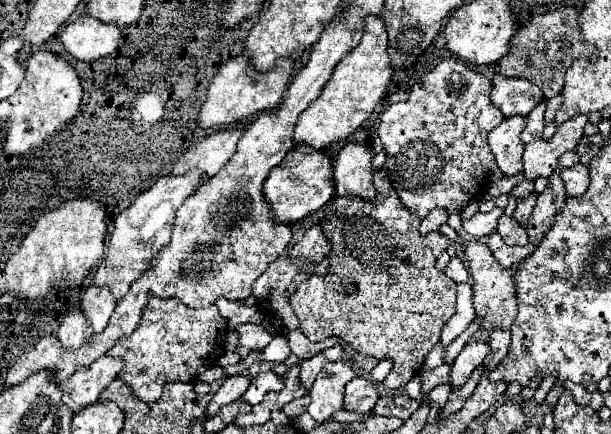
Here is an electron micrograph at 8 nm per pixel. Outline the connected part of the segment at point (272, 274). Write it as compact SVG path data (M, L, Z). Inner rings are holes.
M324 255L320 263L314 263L310 259L290 259L290 257L278 257L270 267L256 279L252 285L252 297L256 297L256 309L264 315L276 317L282 321L286 331L292 331L298 327L296 315L292 313L292 307L288 303L288 285L296 279L296 275L310 271L312 275L324 277L330 267L330 255Z

